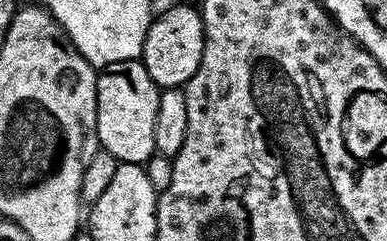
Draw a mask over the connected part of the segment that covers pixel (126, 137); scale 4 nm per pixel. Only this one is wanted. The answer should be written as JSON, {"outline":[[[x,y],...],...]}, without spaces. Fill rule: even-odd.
{"outline":[[[141,59],[109,64],[98,72],[98,142],[119,162],[145,165],[155,155],[154,131],[159,91]]]}

